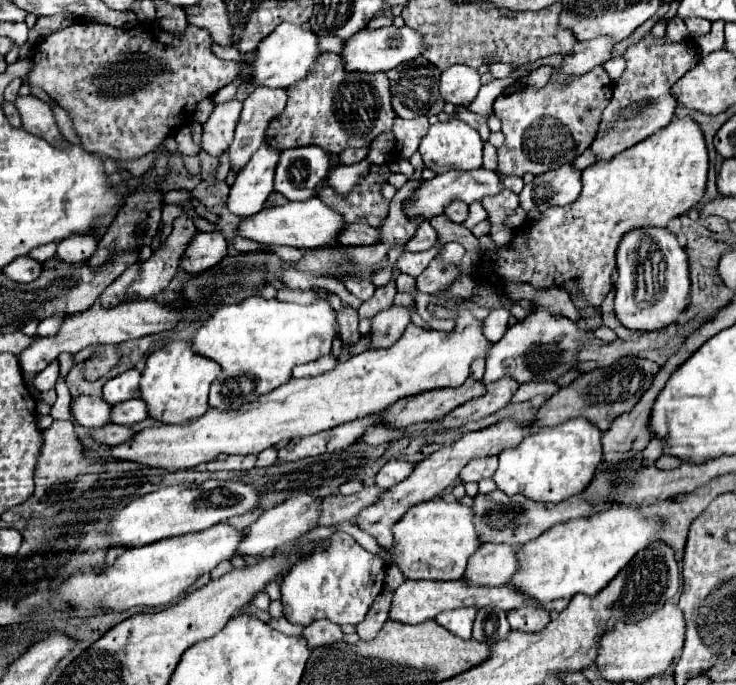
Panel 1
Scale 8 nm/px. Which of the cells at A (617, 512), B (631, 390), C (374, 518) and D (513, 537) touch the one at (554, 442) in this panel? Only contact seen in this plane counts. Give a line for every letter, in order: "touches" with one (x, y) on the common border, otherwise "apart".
A: apart
B: touches (571, 419)
C: touches (516, 446)
D: touches (550, 502)

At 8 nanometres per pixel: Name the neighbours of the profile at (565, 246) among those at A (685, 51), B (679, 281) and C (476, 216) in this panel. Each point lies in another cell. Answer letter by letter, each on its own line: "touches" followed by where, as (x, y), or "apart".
A: touches (635, 143)
B: touches (620, 242)
C: apart

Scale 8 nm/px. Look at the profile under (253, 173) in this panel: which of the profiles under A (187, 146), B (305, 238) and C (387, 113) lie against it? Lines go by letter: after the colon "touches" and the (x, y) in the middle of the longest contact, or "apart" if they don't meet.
A: apart
B: touches (255, 213)
C: touches (272, 147)

